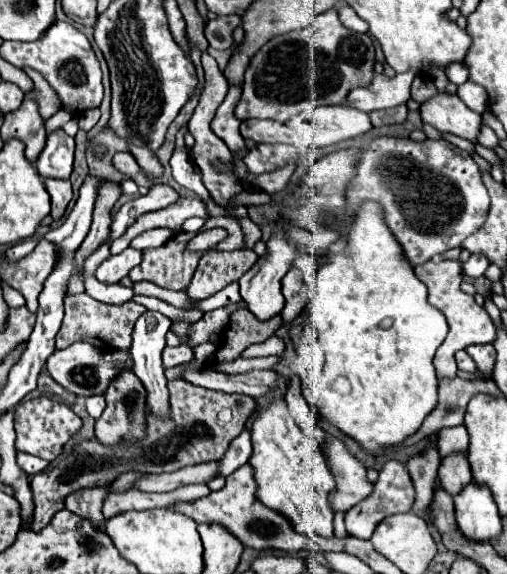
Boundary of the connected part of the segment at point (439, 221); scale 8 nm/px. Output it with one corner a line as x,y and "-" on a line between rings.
399,137
375,139
363,149
357,175
347,187
343,219
349,221
367,199
383,205
387,225
413,267
447,249
461,247
463,239
485,223
489,211
489,195
477,163
444,139
423,143

